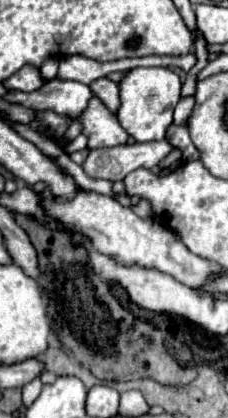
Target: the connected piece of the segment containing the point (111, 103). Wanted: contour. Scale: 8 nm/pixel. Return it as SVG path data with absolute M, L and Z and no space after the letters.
M99 78L99 80L91 82L89 88L91 88L91 92L93 92L97 98L103 100L103 104L105 104L111 112L117 112L117 108L120 106L120 98L119 88L117 88L115 82L111 82L111 80L107 80L107 78Z

